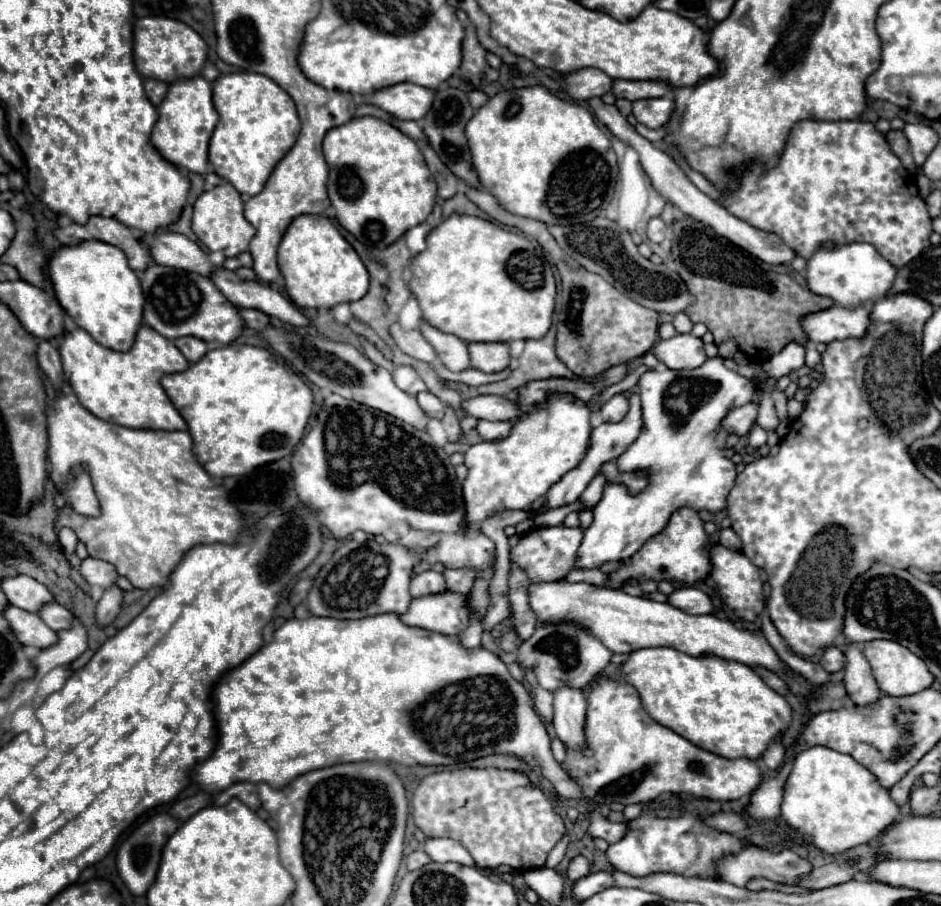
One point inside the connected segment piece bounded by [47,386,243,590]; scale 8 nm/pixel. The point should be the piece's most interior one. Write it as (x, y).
(157, 502)

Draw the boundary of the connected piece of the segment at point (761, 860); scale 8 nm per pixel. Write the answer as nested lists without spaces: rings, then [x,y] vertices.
[[[749,846],[745,850],[737,852],[737,854],[725,856],[717,864],[719,878],[725,880],[725,882],[731,882],[735,886],[745,886],[751,878],[757,878],[757,876],[763,876],[763,878],[769,878],[769,880],[775,880],[775,882],[781,882],[781,884],[793,884],[793,882],[799,882],[805,876],[809,876],[811,870],[813,870],[811,862],[801,858],[801,856],[797,856],[789,848],[781,848],[779,852],[769,852],[769,850],[761,850],[757,846]]]

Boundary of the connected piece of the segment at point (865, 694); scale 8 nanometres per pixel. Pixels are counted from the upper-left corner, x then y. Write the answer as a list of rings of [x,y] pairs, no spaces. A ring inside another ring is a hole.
[[[849,644],[845,666],[845,690],[855,706],[873,706],[877,704],[881,692],[871,676],[871,668],[859,650],[859,644]]]

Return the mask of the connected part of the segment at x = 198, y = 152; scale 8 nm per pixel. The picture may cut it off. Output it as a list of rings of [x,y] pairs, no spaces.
[[[203,76],[179,78],[169,86],[163,104],[159,106],[159,120],[153,126],[151,142],[155,144],[159,154],[171,164],[189,172],[205,174],[207,146],[217,120],[219,114],[215,112],[211,102],[211,82],[207,82]]]

